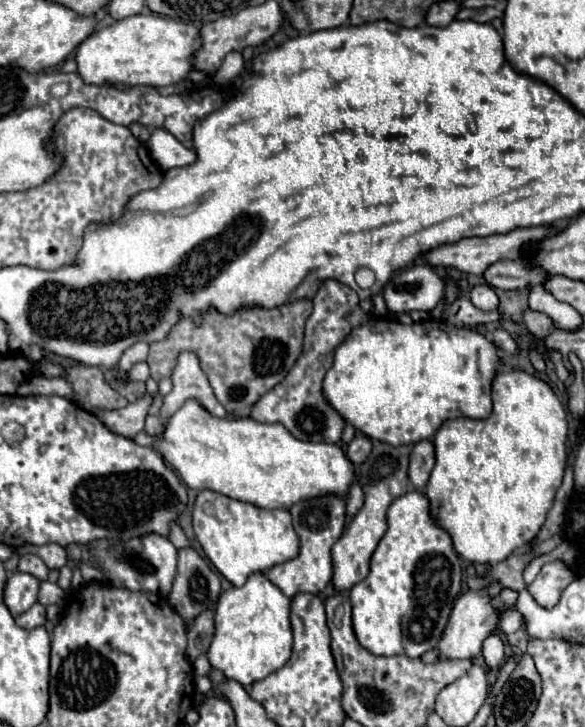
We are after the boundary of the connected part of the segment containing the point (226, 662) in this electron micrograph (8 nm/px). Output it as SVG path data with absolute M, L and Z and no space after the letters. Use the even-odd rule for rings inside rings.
M251 574L245 586L225 590L215 610L215 638L209 648L211 666L245 688L285 666L293 650L289 612L291 600L279 588L273 588L263 574Z

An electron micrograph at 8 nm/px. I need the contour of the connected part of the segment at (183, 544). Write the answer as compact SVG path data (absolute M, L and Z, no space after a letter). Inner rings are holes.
M171 524L169 540L173 542L173 546L175 546L175 548L189 548L189 540L185 538L185 534L183 534L181 526L177 526L177 524Z

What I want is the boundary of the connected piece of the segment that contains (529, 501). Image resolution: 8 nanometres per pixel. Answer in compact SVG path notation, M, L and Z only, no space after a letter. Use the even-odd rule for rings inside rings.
M525 370L497 372L493 378L493 412L485 420L445 420L435 434L435 466L427 492L431 516L453 540L459 556L475 564L497 564L515 548L523 548L537 536L553 506L557 488L563 482L567 462L567 412L551 386Z

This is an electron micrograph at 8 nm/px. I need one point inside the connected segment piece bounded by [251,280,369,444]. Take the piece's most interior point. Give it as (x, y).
(297, 403)

